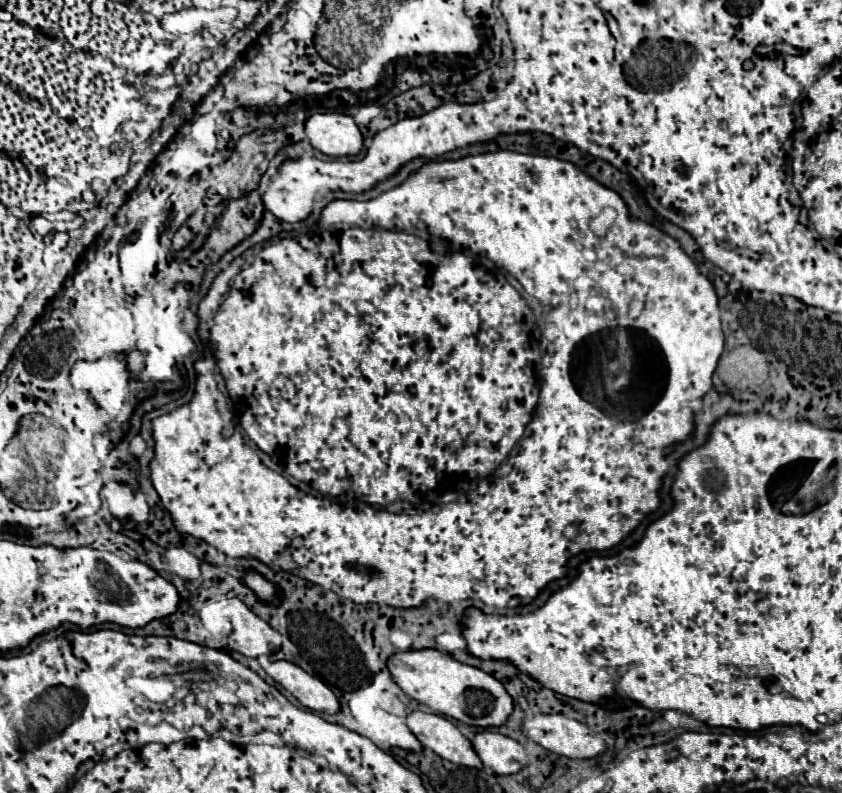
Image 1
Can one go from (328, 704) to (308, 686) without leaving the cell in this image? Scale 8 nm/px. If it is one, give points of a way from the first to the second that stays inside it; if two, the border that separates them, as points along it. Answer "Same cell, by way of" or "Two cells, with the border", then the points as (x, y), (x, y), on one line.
Same cell, by way of (316, 696)

